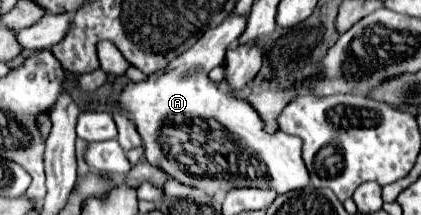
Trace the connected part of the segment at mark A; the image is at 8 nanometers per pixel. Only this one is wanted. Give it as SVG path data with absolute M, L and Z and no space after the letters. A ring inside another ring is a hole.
M228 16L220 26L208 30L192 48L182 52L182 56L174 58L164 70L150 74L142 82L130 82L126 90L118 98L118 108L134 122L138 134L144 140L144 154L150 164L156 164L158 168L164 168L174 180L200 188L208 196L212 196L216 190L232 190L232 188L244 188L244 186L256 186L256 188L276 188L278 194L304 188L308 186L308 170L302 160L302 144L298 136L288 136L284 132L276 132L276 136L268 136L264 132L264 124L260 124L260 116L256 116L256 110L242 98L236 98L234 94L220 92L216 84L208 78L208 72L224 62L224 54L228 46L232 46L240 32L244 32L244 20L246 16ZM180 156L188 156L190 160L216 160L218 170L222 170L222 176L206 174L206 176L194 176L184 170L184 164L180 162Z

